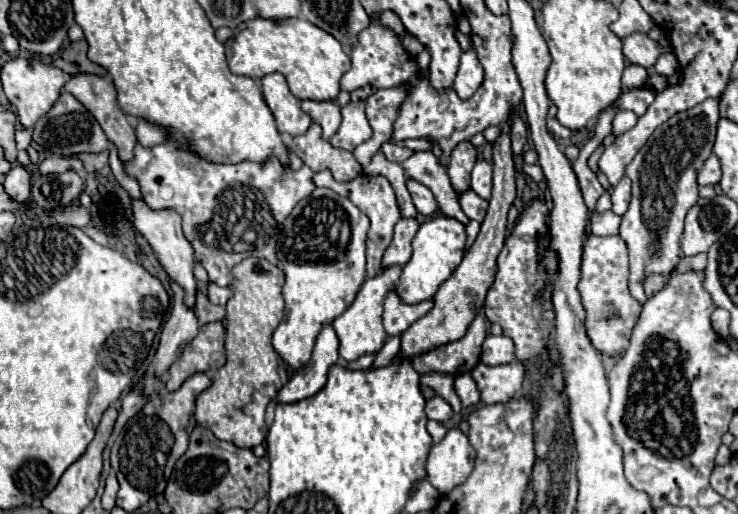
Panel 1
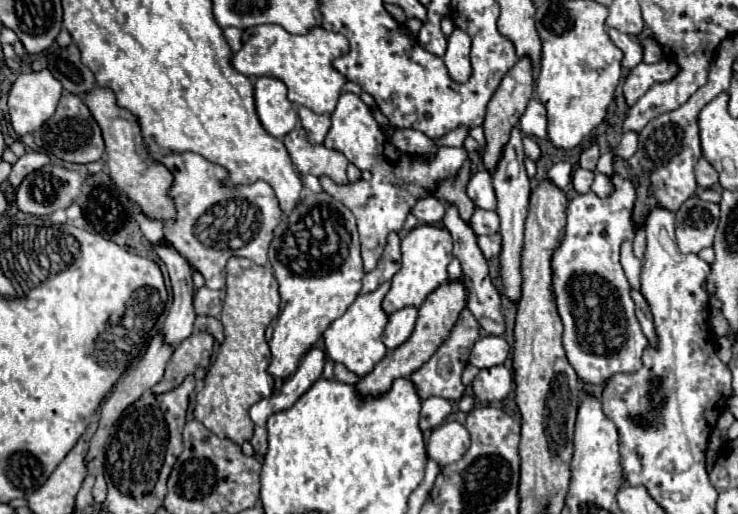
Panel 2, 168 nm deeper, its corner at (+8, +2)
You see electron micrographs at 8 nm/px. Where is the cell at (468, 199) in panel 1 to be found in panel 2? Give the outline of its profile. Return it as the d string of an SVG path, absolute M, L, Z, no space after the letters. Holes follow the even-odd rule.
M475 208L475 214L471 216L469 226L473 228L473 232L477 236L495 234L499 230L499 216L497 216L497 212L487 212L487 210Z

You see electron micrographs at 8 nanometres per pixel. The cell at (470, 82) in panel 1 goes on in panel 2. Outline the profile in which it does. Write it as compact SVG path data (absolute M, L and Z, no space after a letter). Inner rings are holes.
M455 28L453 34L449 36L447 52L443 56L443 62L449 70L449 76L463 84L471 76L471 62L469 62L469 48L471 48L471 38L467 32Z

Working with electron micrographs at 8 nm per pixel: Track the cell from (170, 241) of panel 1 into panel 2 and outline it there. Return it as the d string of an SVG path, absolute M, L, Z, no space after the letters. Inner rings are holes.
M155 244L153 250L169 270L171 290L173 290L173 306L163 324L163 336L165 336L165 342L169 342L171 346L177 346L195 330L193 328L195 288L191 282L191 266L171 244Z

